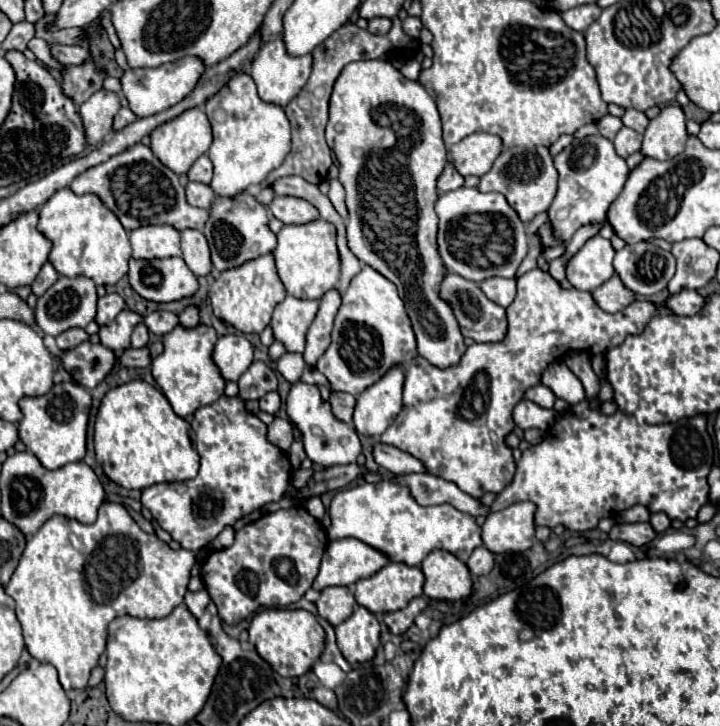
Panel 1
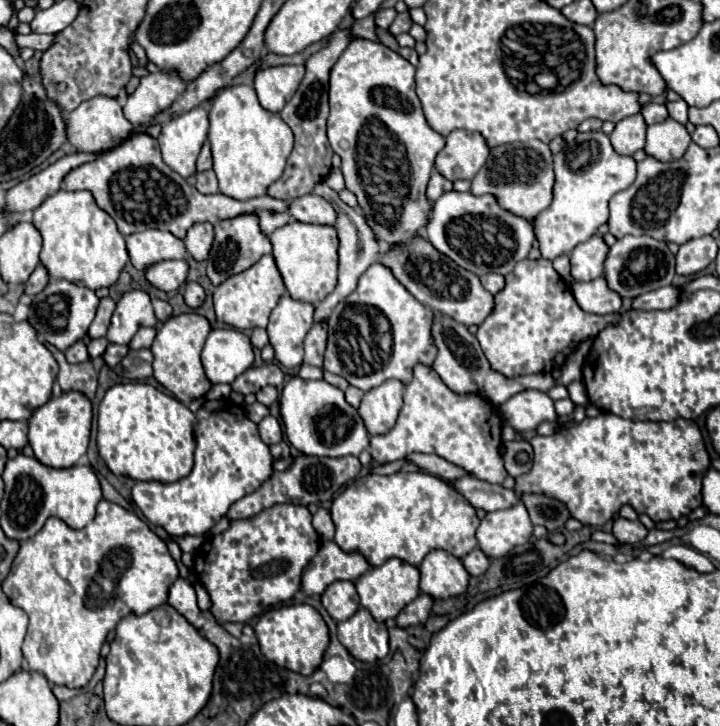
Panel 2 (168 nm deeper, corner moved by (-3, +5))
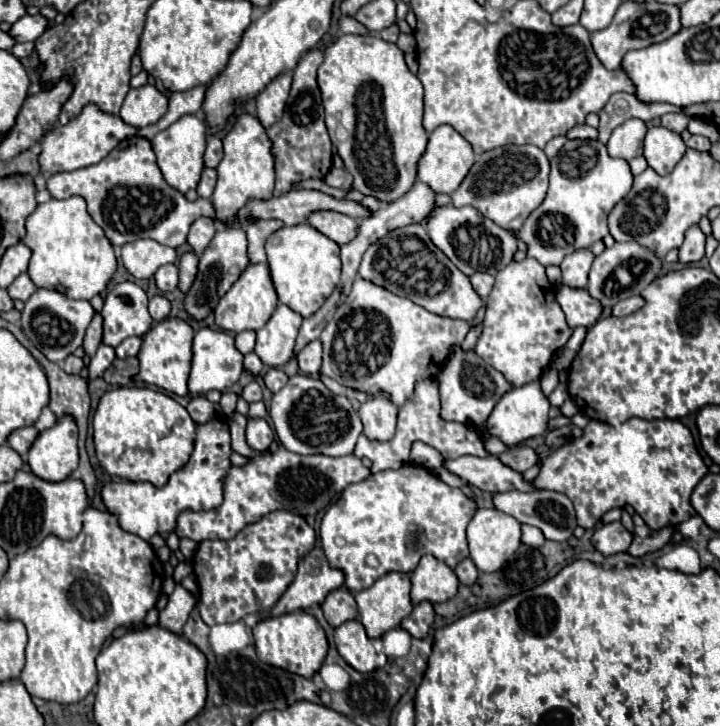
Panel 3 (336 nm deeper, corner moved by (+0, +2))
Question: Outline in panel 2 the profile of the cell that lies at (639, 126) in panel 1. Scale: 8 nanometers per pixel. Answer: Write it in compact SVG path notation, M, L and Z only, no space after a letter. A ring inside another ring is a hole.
M646 104L642 106L642 116L646 120L646 124L656 124L656 122L664 122L668 118L668 108L664 104Z

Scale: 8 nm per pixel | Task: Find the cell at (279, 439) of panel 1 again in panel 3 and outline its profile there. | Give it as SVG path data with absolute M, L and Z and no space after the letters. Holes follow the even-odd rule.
M249 419L247 445L255 451L265 451L275 441L275 433L265 419Z

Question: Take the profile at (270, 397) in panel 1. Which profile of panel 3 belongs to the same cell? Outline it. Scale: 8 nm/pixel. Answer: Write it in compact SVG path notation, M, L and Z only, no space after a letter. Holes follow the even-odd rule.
M249 383L243 391L241 391L241 397L247 401L247 403L253 403L253 401L261 401L263 399L263 391L257 383Z

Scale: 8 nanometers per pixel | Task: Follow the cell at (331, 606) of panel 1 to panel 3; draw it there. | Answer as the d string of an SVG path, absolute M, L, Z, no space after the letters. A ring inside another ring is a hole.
M339 587L339 589L331 591L325 597L321 609L331 627L339 627L341 623L357 617L357 603L353 599L353 593L347 587Z

